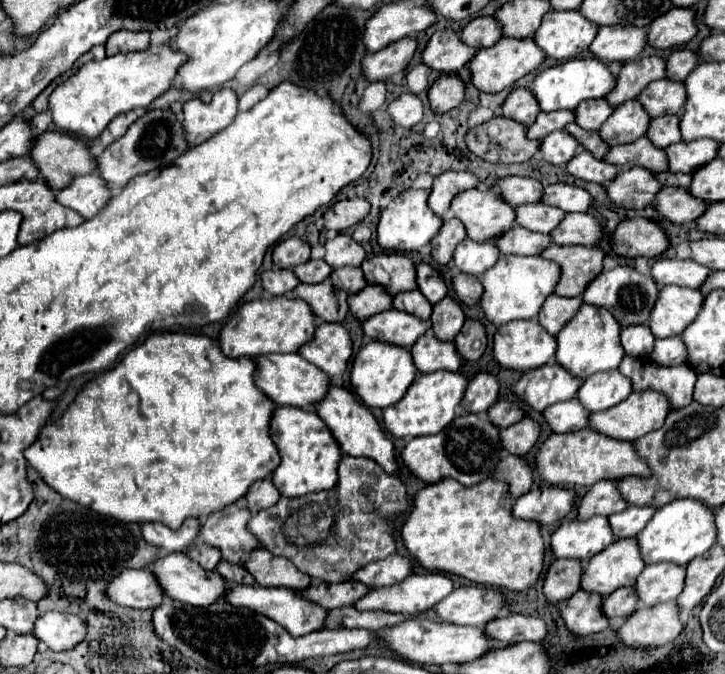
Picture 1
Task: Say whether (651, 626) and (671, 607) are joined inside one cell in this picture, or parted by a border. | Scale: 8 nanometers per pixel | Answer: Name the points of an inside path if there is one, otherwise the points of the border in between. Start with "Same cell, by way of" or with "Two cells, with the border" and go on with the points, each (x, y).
Same cell, by way of (662, 619)

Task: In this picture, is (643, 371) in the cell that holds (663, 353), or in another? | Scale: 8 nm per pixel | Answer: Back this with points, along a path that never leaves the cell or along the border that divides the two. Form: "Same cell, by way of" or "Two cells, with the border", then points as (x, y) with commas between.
Two cells, with the border (648, 358), (652, 362), (655, 362), (656, 364), (659, 364), (663, 367), (672, 367), (687, 364)

